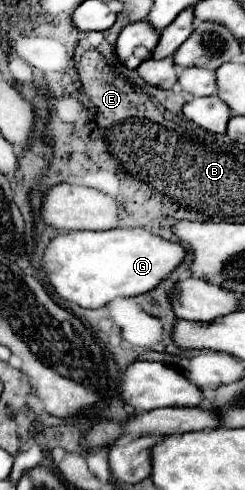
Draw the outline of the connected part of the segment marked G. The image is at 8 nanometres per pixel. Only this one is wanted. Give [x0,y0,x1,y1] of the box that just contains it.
[42,229,186,309]

